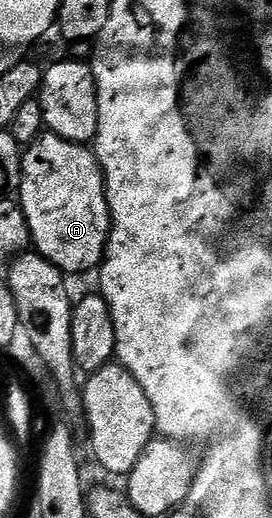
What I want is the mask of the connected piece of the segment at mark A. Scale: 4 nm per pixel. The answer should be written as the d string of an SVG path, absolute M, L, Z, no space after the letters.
M44 132L22 151L23 155L23 172L19 176L19 184L17 187L17 201L23 210L23 215L27 221L27 227L31 233L31 246L34 253L40 254L45 260L49 260L49 264L53 264L59 270L63 271L64 275L81 274L86 275L87 270L94 271L96 267L103 261L103 252L107 249L107 235L111 232L111 214L107 211L107 196L103 189L103 171L99 168L99 161L95 159L94 153L86 145L70 142L61 136Z

